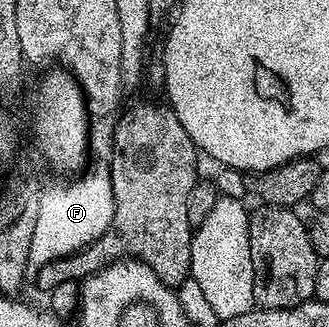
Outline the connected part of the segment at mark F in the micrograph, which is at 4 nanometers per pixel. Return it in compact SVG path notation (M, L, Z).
M90 164L80 175L74 176L66 185L53 185L39 197L39 219L35 219L35 236L31 239L29 264L34 270L43 268L60 257L72 257L89 248L107 231L113 218L113 188L108 164Z

